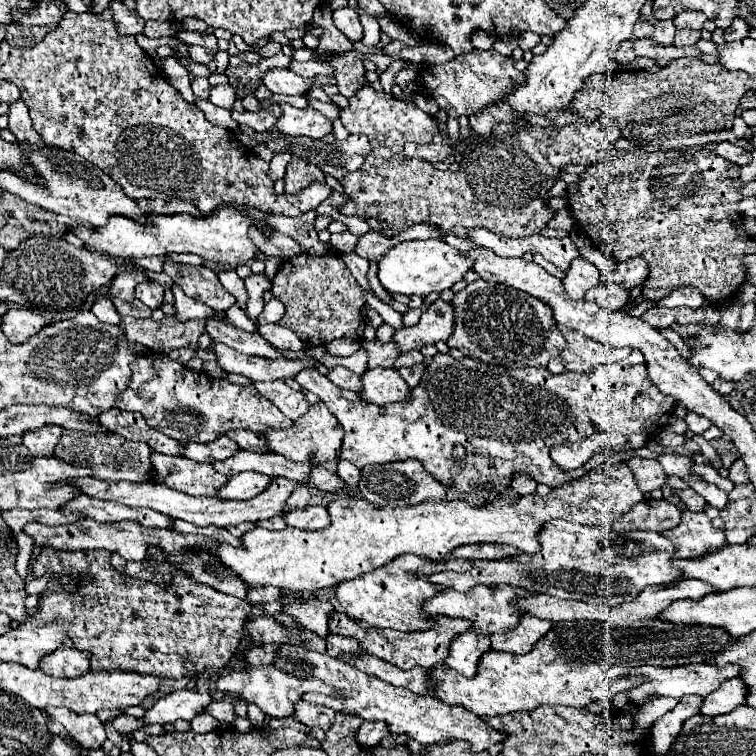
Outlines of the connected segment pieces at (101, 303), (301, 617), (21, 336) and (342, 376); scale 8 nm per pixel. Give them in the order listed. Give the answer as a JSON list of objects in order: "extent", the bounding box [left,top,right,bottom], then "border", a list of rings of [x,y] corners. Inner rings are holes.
[{"extent":[91,296,121,324],"border":[[[99,296],[93,306],[91,306],[91,312],[105,324],[119,324],[121,322],[121,316],[117,314],[117,310],[113,308],[111,300],[105,298],[105,296]]]},{"extent":[283,598,335,636],"border":[[[295,598],[289,606],[283,608],[283,612],[295,616],[299,620],[299,624],[311,632],[315,632],[317,636],[329,636],[329,620],[335,612],[333,604],[329,602],[321,602],[321,600],[303,600],[303,598]]]},{"extent":[1,310,49,344],"border":[[[9,310],[3,316],[1,330],[3,330],[3,334],[7,336],[9,342],[23,344],[31,336],[35,336],[41,328],[45,328],[47,324],[49,324],[49,320],[41,314],[35,314],[35,312],[29,312],[29,310]]]},{"extent":[327,366,363,392],"border":[[[337,366],[337,368],[333,368],[331,372],[329,372],[329,376],[327,376],[333,384],[337,384],[339,388],[345,388],[345,390],[353,390],[353,392],[359,392],[361,388],[363,388],[363,384],[361,384],[361,378],[357,376],[357,374],[353,374],[351,370],[347,370],[347,368],[343,368],[343,366]]]}]

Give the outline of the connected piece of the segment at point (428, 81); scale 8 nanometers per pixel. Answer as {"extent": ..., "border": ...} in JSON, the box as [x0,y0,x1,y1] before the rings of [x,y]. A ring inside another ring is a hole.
{"extent":[423,50,525,118],"border":[[[475,50],[471,54],[455,56],[451,62],[425,68],[423,90],[427,96],[435,98],[449,116],[459,118],[471,116],[485,106],[499,102],[501,96],[507,96],[507,92],[515,88],[515,84],[523,84],[523,76],[525,74],[513,66],[511,58],[505,58],[495,50]]]}

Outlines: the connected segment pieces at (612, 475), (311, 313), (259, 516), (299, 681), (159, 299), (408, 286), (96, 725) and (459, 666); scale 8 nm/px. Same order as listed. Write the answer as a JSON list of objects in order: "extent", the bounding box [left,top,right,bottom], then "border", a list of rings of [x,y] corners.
[{"extent":[213,462,645,592],"border":[[[605,462],[589,470],[583,478],[553,488],[547,496],[533,492],[519,496],[515,502],[495,496],[495,500],[483,506],[471,506],[465,500],[427,500],[411,508],[381,508],[367,500],[339,494],[329,504],[333,522],[325,530],[299,530],[289,526],[271,532],[255,526],[241,538],[245,550],[221,544],[213,552],[253,588],[273,584],[287,592],[315,592],[373,572],[407,552],[431,560],[445,560],[445,556],[459,546],[491,542],[509,544],[525,554],[533,554],[539,552],[537,536],[541,528],[555,518],[611,528],[619,516],[643,500],[645,496],[637,488],[633,472],[625,462]]]},{"extent":[271,250,367,346],"border":[[[329,250],[323,256],[301,254],[283,260],[271,290],[277,300],[283,300],[287,310],[279,324],[293,330],[301,342],[327,346],[335,338],[343,336],[357,342],[365,340],[363,332],[367,322],[361,314],[361,308],[365,306],[365,292],[353,278],[339,252]]]},{"extent":[73,478,301,528],"border":[[[77,478],[73,480],[73,484],[77,484],[87,496],[91,498],[99,498],[99,500],[113,500],[113,502],[121,502],[127,506],[143,506],[143,508],[151,508],[155,512],[161,512],[165,516],[177,518],[177,520],[185,520],[191,522],[195,526],[217,526],[217,528],[227,528],[227,526],[237,526],[241,522],[253,522],[257,524],[259,520],[267,520],[273,518],[277,514],[281,514],[287,498],[291,496],[291,492],[301,486],[299,482],[287,480],[287,478],[275,478],[271,482],[271,488],[267,488],[263,494],[251,498],[251,500],[219,500],[219,498],[195,498],[195,496],[187,496],[183,492],[175,492],[163,484],[131,484],[127,480],[121,482],[105,482],[99,478]]]},{"extent":[217,666,339,718],"border":[[[259,666],[251,668],[249,672],[223,672],[223,676],[217,680],[217,690],[221,692],[237,692],[243,696],[243,700],[257,704],[267,716],[271,718],[287,718],[295,714],[295,704],[303,698],[307,692],[319,692],[319,694],[335,694],[339,690],[331,688],[329,684],[317,680],[317,678],[295,678],[287,672],[281,672],[275,666]]]},{"extent":[135,282,163,310],"border":[[[157,282],[137,284],[135,296],[137,296],[145,306],[149,306],[151,310],[161,308],[161,304],[163,304],[163,288],[161,288]]]},{"extent":[383,238,473,296],"border":[[[429,238],[429,240],[411,240],[401,242],[395,248],[387,252],[387,280],[383,286],[391,294],[419,294],[427,296],[431,292],[441,292],[445,288],[451,288],[455,282],[459,282],[467,270],[473,268],[473,260],[459,252],[457,248],[451,248],[447,242]]]},{"extent":[45,708,105,750],"border":[[[45,708],[45,714],[63,724],[69,736],[85,750],[97,750],[105,742],[105,728],[95,714],[73,714],[67,708]]]},{"extent":[445,632,491,678],"border":[[[465,632],[453,640],[451,652],[449,652],[449,658],[445,660],[445,664],[451,670],[455,670],[467,678],[473,678],[477,674],[477,664],[481,660],[481,656],[489,648],[491,648],[491,644],[489,644],[487,636],[481,636],[477,632]]]}]

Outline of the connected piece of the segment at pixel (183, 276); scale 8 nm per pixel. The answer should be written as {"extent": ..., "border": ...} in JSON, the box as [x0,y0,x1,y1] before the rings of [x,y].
{"extent":[163,260,237,310],"border":[[[173,260],[163,262],[163,272],[193,300],[199,300],[213,310],[229,310],[237,300],[219,284],[219,278],[213,270],[205,266],[177,264]]]}

